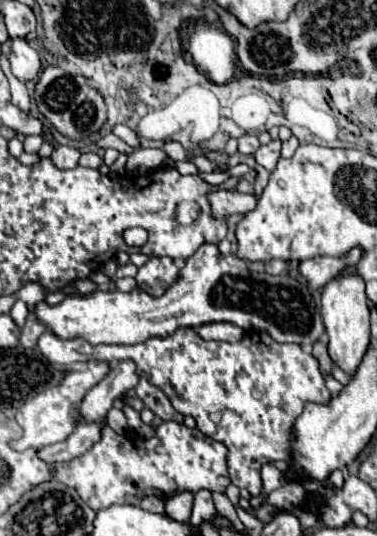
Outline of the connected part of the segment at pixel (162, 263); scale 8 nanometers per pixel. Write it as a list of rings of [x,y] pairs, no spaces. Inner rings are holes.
[[[150,257],[136,275],[138,287],[154,297],[162,295],[176,279],[180,269],[172,257]]]

